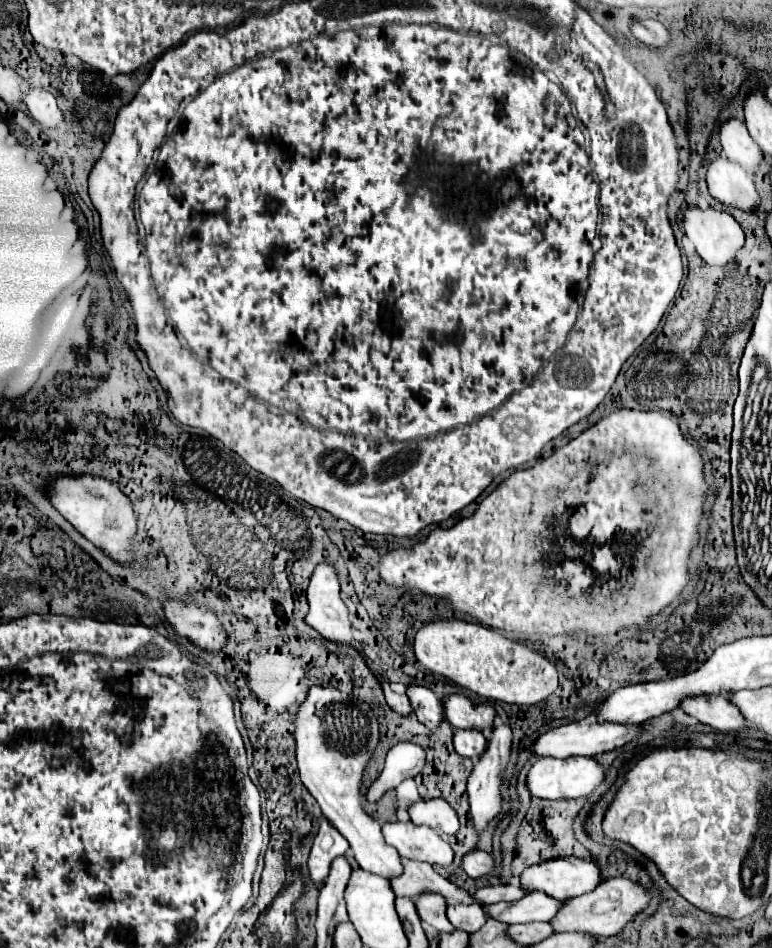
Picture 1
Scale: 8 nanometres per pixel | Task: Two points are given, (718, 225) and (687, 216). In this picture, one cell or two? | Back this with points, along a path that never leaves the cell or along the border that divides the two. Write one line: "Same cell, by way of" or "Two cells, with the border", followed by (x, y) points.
Same cell, by way of (703, 216)

